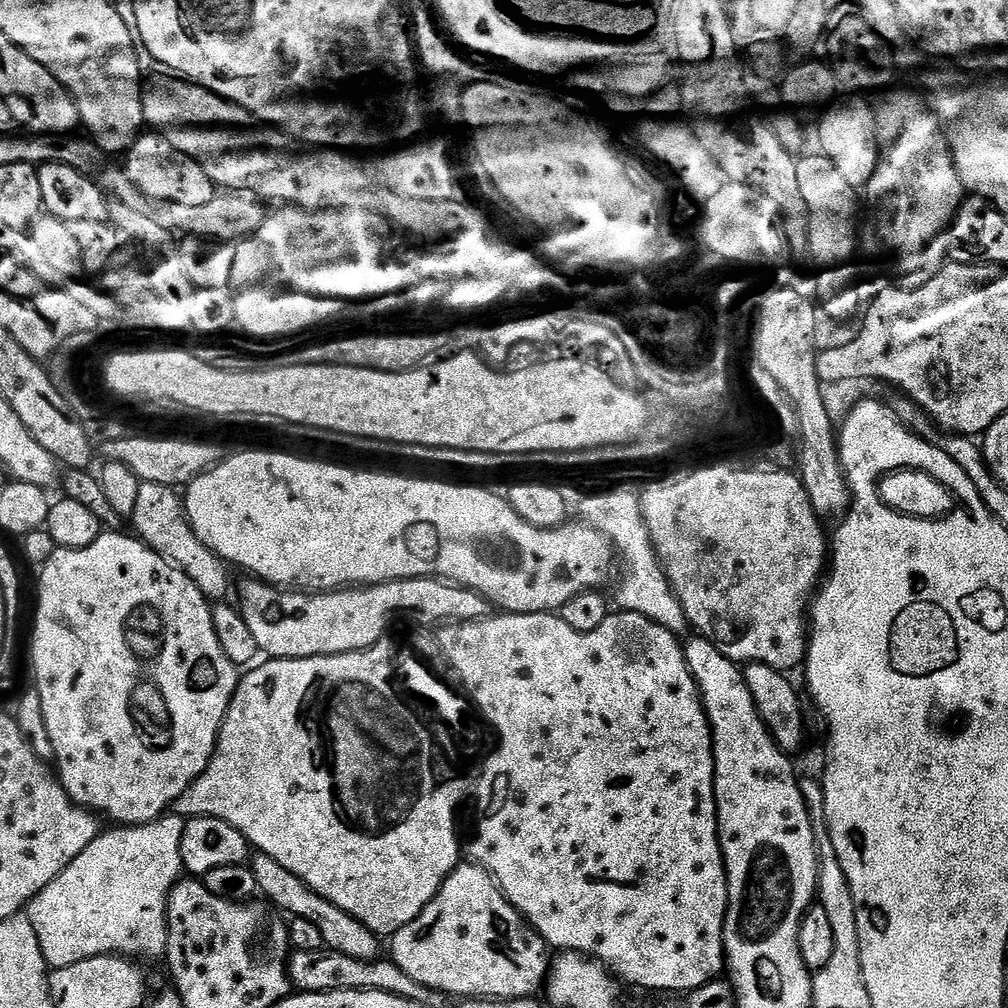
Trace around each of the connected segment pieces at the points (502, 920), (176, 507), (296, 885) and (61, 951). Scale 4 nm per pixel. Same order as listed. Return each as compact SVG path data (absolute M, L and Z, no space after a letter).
M475 862L457 864L446 882L442 882L440 892L434 894L430 906L426 906L414 922L394 933L390 944L392 963L414 982L432 992L445 992L448 996L469 1000L527 1000L535 997L536 991L545 987L550 967L550 952L544 940L524 923L489 872Z
M142 482L130 522L134 524L135 535L148 548L154 549L167 564L186 574L202 590L209 603L218 604L227 596L230 588L229 569L194 534L184 513L183 499L175 489Z
M259 854L253 855L250 867L256 879L259 895L265 896L263 899L273 909L275 909L274 907L281 908L282 911L289 912L289 917L310 922L310 926L314 926L314 930L318 930L318 934L324 940L324 948L327 951L337 952L346 958L354 958L361 962L372 962L381 955L381 941L376 933L366 926L362 926L353 916L338 910L338 906L326 902L326 898L322 898L317 892L310 890L310 886L306 886L306 882L302 882L294 874L290 874L290 870L286 870L284 866L278 866L278 862L274 862L274 858Z
M165 814L160 819L149 824L118 826L112 830L114 832L108 832L108 830L101 831L100 835L94 838L94 842L90 842L90 846L86 846L86 850L82 850L82 854L78 854L78 858L74 858L74 862L70 862L70 866L66 866L66 870L62 870L62 874L58 874L54 878L54 882L50 882L50 886L46 886L28 903L26 915L30 918L34 934L38 936L38 946L42 948L42 954L49 969L74 966L74 962L82 962L86 958L94 958L95 956L122 956L125 958L139 958L141 961L144 961L156 960L159 956L161 959L167 953L168 895L171 894L173 886L180 883L182 873L184 872L180 846L185 823L185 817Z

